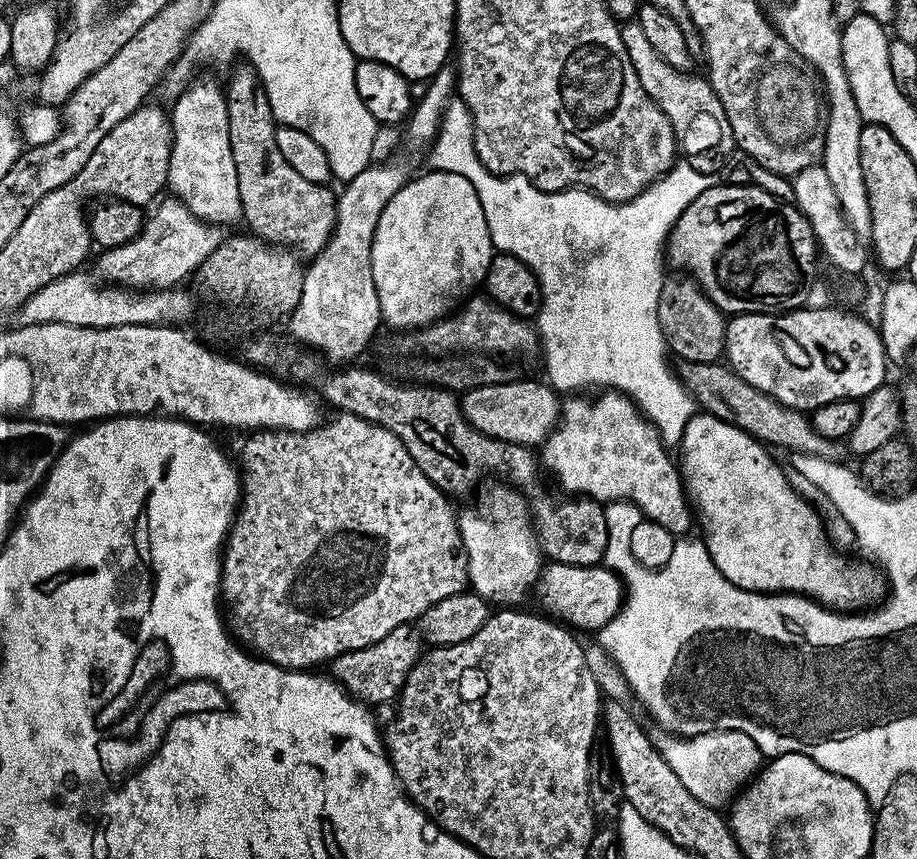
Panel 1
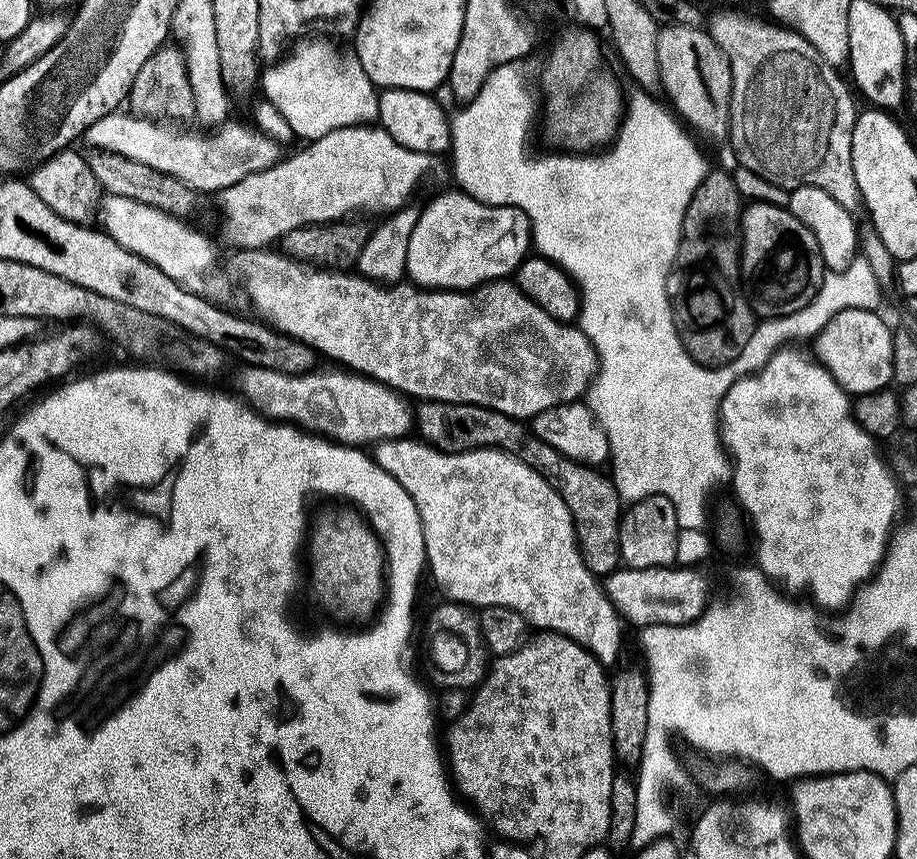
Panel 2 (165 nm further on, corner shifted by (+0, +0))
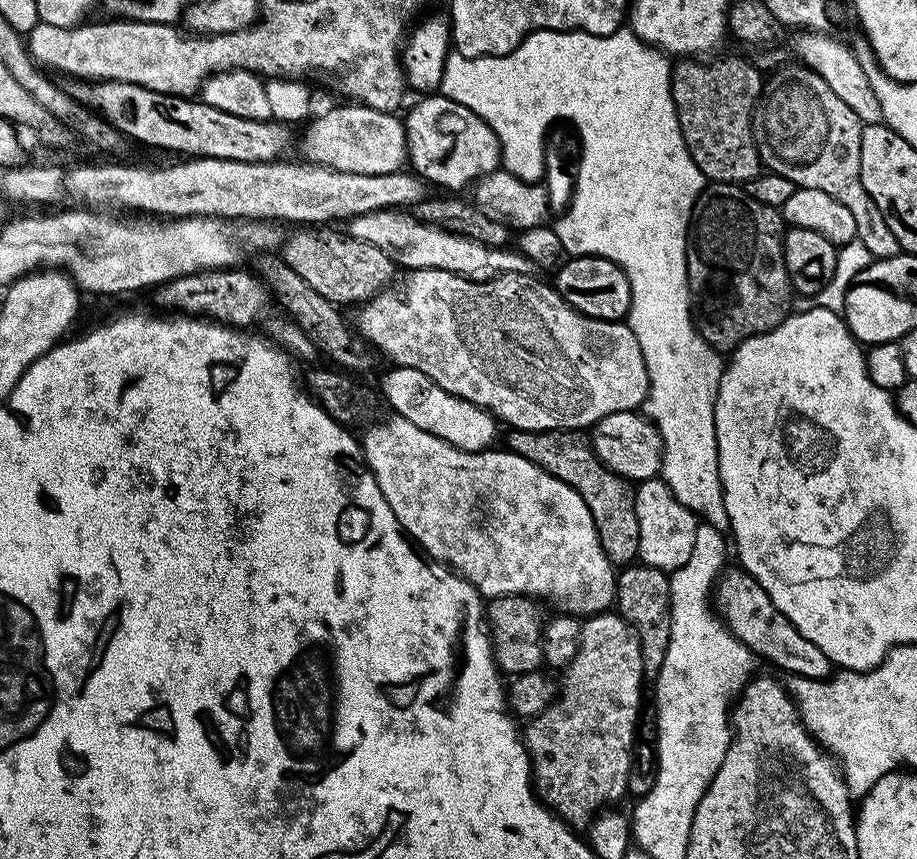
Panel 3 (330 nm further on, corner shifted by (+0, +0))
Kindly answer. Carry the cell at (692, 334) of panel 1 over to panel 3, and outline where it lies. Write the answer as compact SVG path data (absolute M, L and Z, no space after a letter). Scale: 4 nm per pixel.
M709 183L696 199L688 222L688 291L696 330L711 348L731 353L751 336L774 330L790 315L794 289L784 262L785 231L779 211L754 202L741 185Z

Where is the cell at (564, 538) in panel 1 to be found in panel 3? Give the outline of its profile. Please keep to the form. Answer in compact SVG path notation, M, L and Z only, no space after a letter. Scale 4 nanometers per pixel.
M512 430L507 433L507 451L518 454L537 464L546 474L566 482L578 490L578 498L586 502L590 518L594 518L594 530L598 530L598 542L613 566L631 565L639 557L638 550L638 516L636 514L636 493L633 485L614 474L594 454L591 443L584 440L579 431L546 430L545 432L522 432Z

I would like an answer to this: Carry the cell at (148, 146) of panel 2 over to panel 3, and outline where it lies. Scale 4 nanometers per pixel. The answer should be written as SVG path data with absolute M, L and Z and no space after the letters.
M350 102L326 111L322 116L313 117L304 134L304 154L309 163L326 165L328 168L354 174L388 174L401 171L407 163L408 144L405 141L403 121L390 112L374 110L363 104Z

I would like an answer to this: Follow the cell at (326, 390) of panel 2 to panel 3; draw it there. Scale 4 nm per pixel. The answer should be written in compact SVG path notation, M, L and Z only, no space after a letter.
M389 367L380 388L384 391L384 400L397 416L406 418L418 426L418 430L426 430L426 434L434 434L434 438L442 438L456 448L467 452L483 452L496 436L498 421L492 413L476 405L442 390L438 382L426 378L422 370L413 368Z

